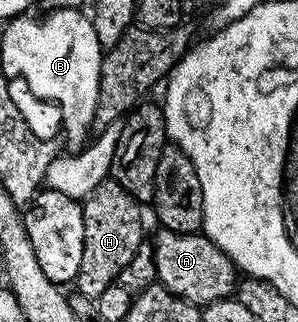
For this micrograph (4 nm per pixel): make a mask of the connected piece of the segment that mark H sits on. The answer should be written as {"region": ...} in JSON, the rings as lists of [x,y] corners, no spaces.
{"region":[[[111,176],[98,184],[87,198],[83,199],[84,207],[84,251],[82,264],[78,276],[74,279],[74,286],[87,298],[95,300],[110,288],[110,284],[134,260],[134,252],[145,245],[144,214],[141,203],[136,201],[122,184],[115,182]]]}

